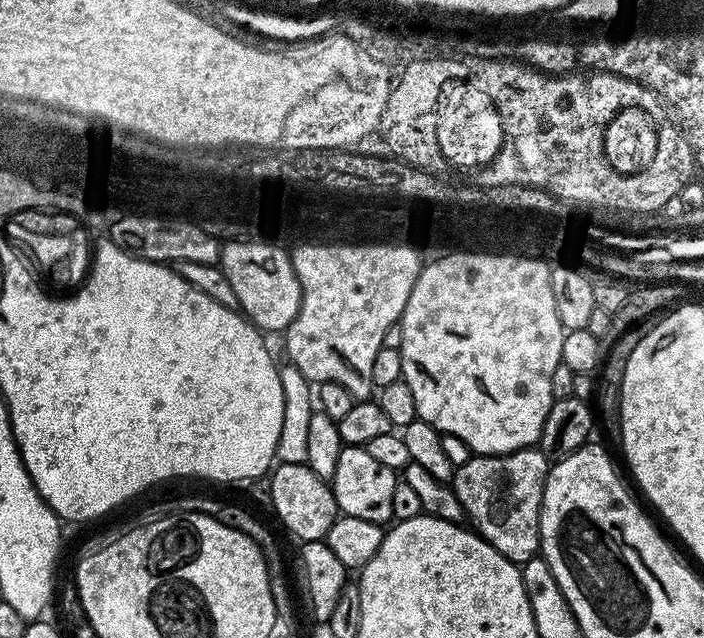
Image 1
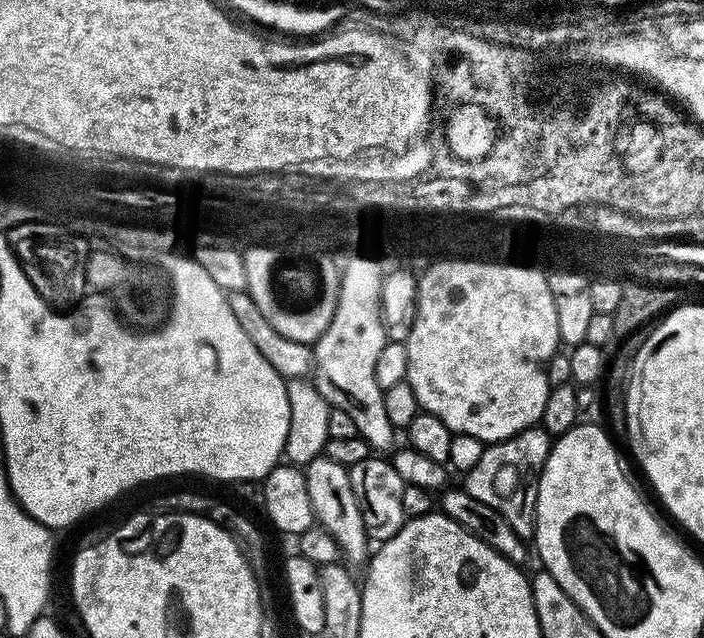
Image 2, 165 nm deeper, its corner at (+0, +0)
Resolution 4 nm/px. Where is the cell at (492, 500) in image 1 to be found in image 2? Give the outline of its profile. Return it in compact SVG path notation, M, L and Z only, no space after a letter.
M537 426L522 430L509 440L500 440L497 444L487 445L481 460L463 477L462 486L478 502L486 502L493 510L498 510L506 522L525 542L533 539L536 531L536 499L538 482L544 469L548 452L552 449L553 437Z

